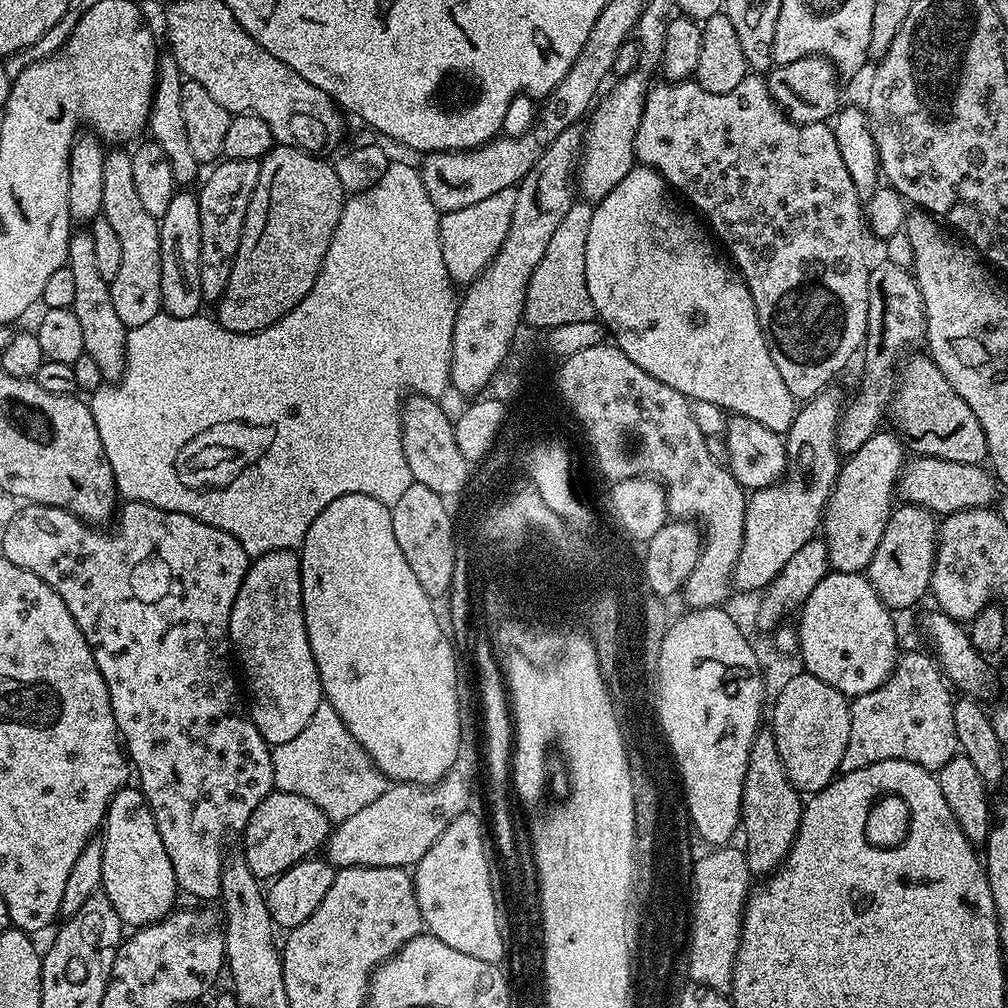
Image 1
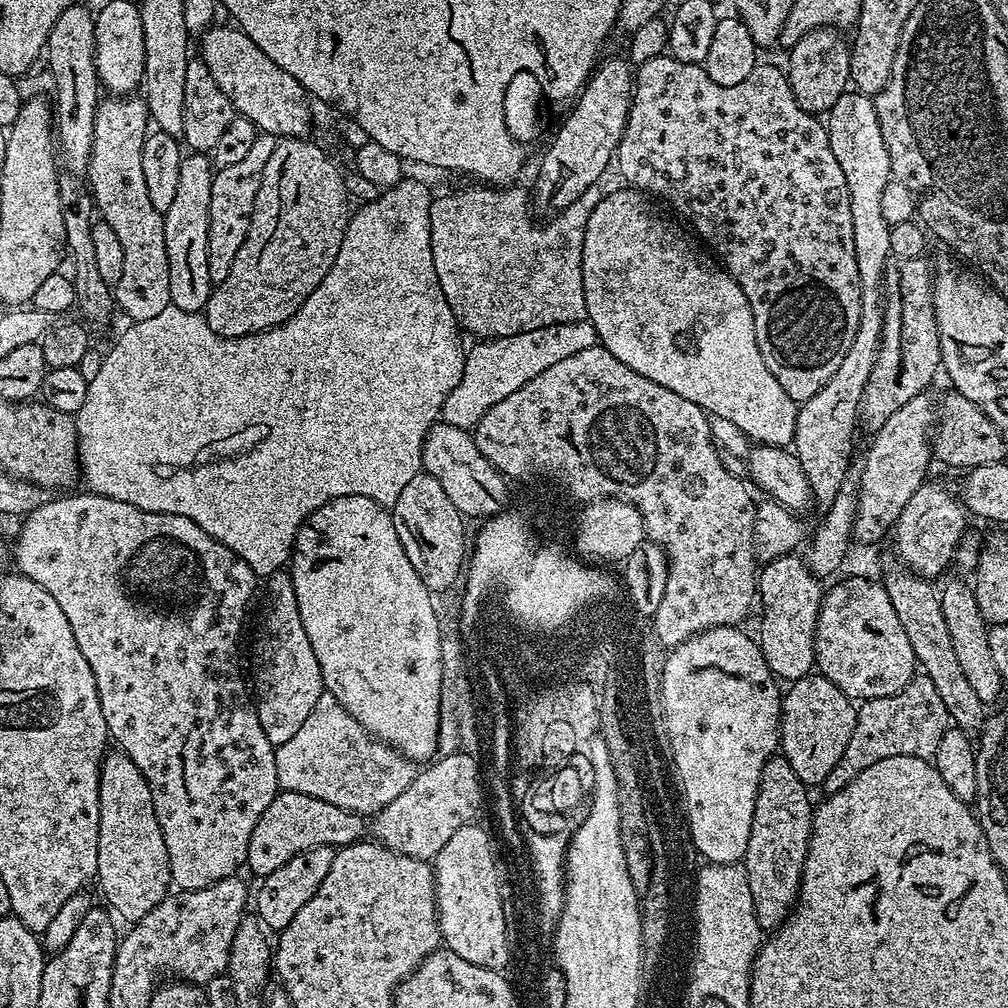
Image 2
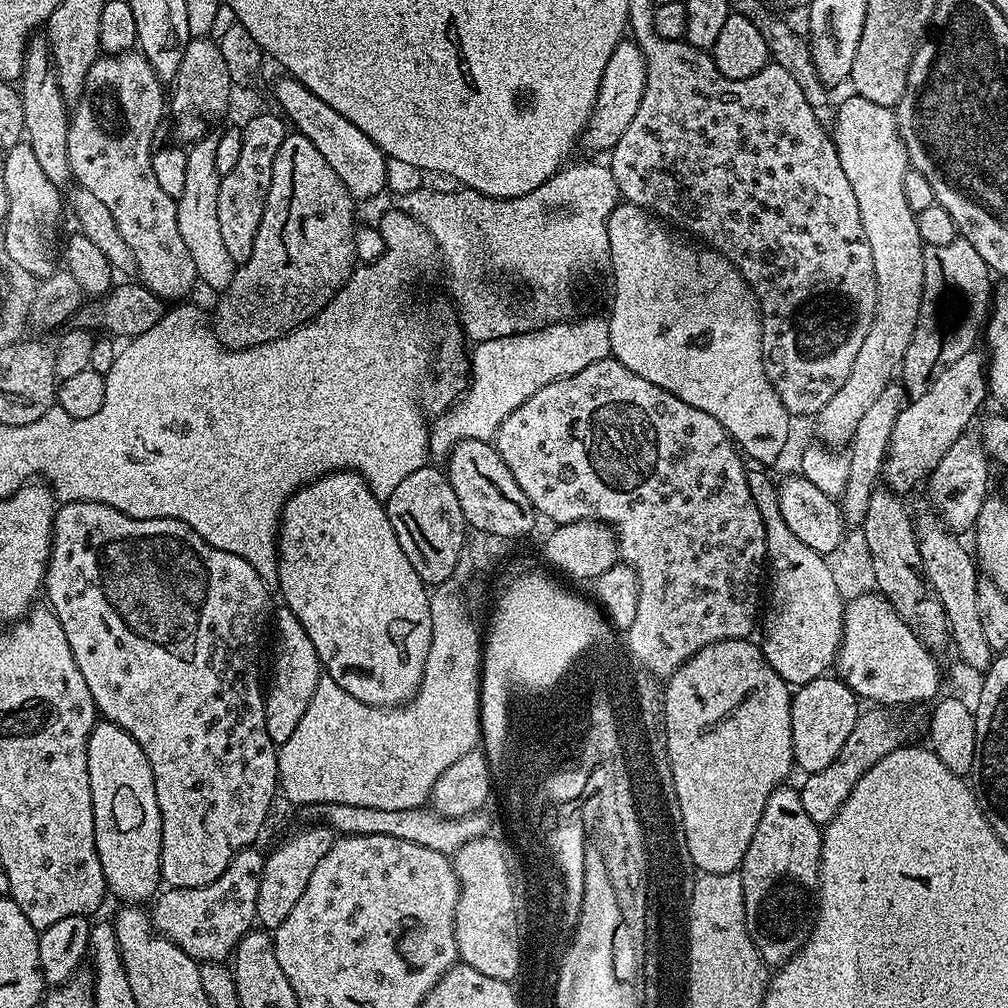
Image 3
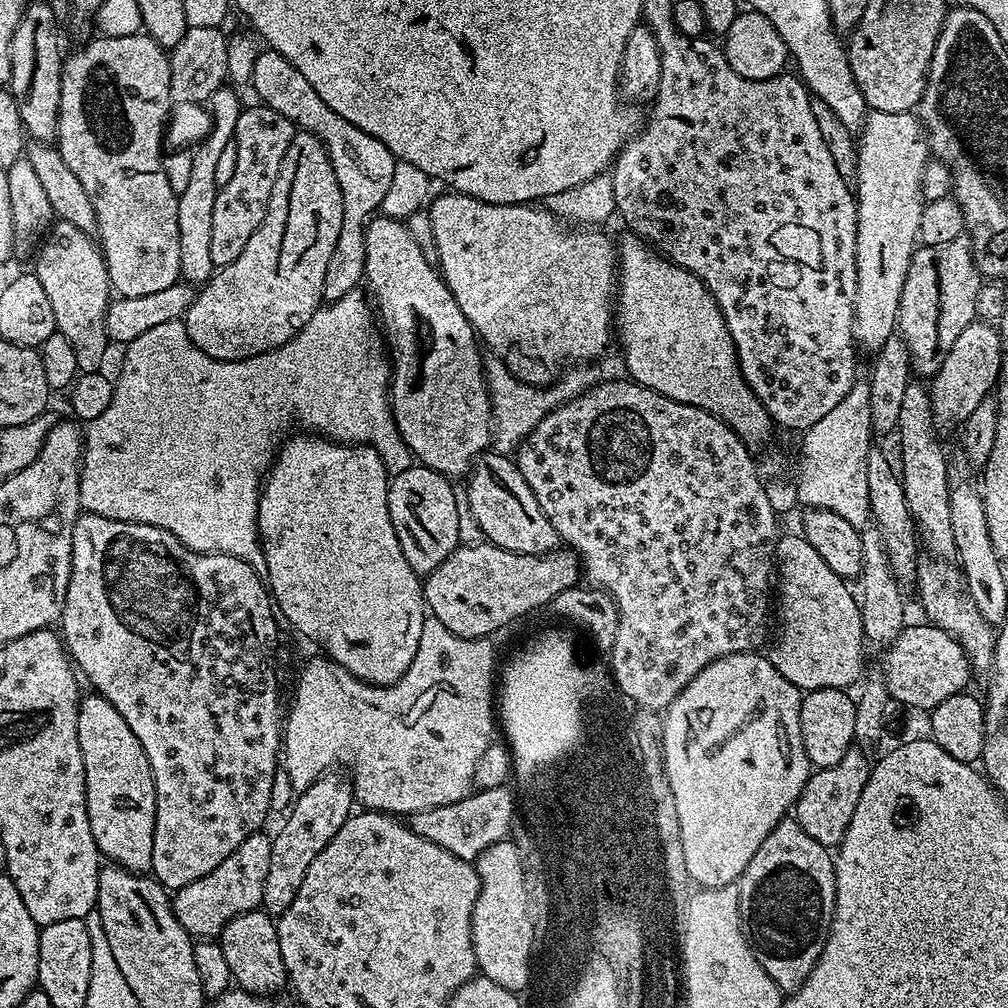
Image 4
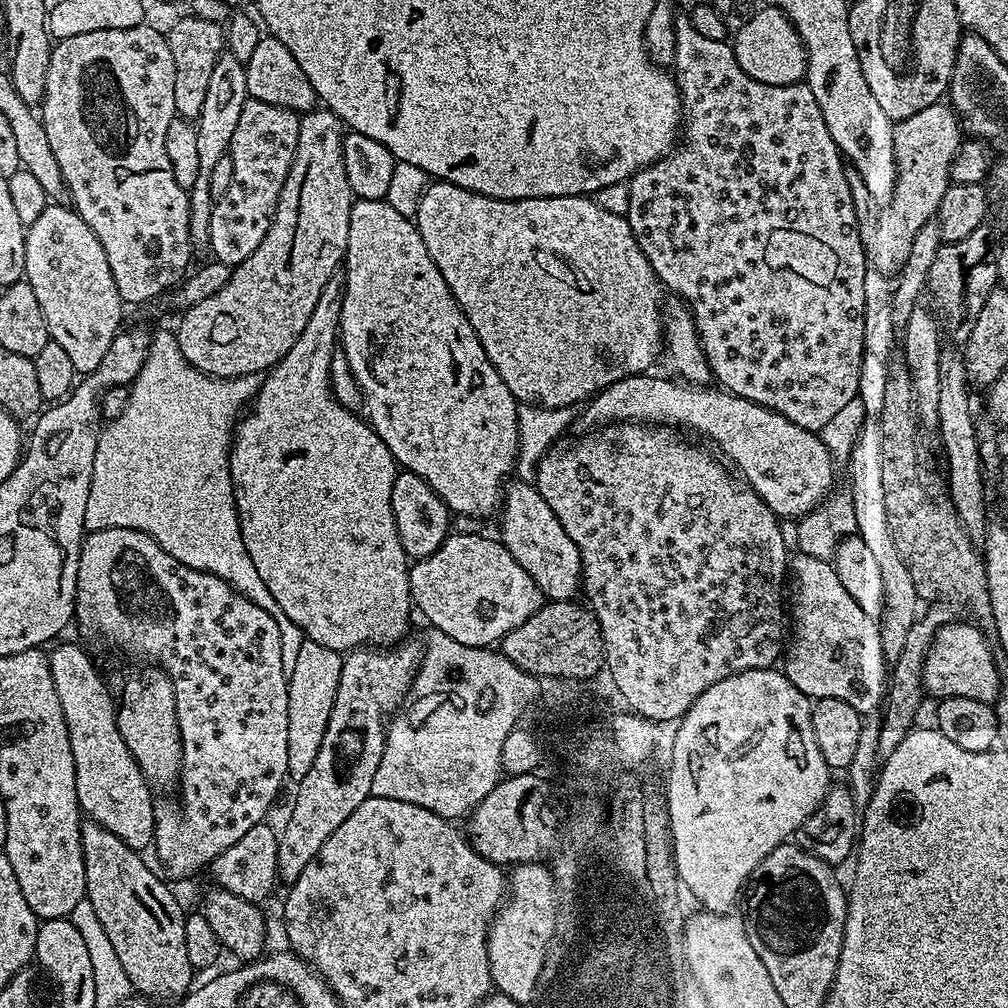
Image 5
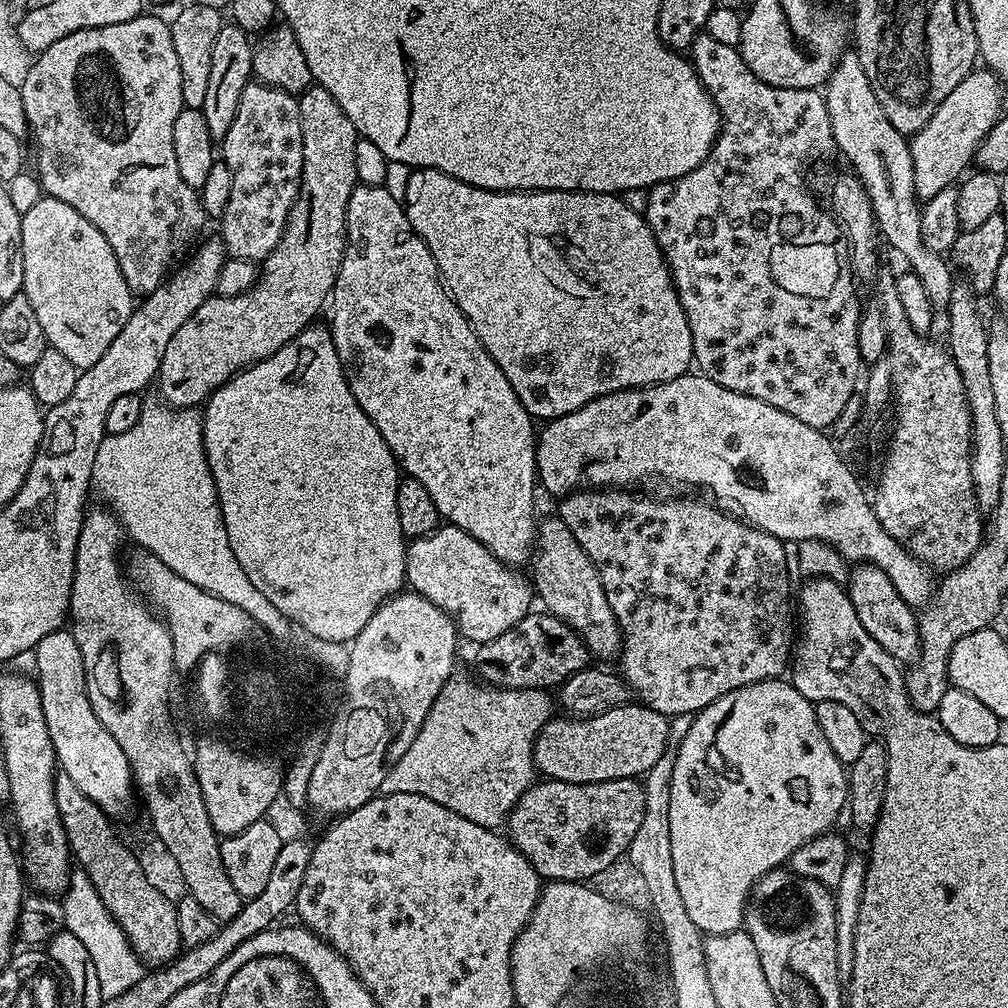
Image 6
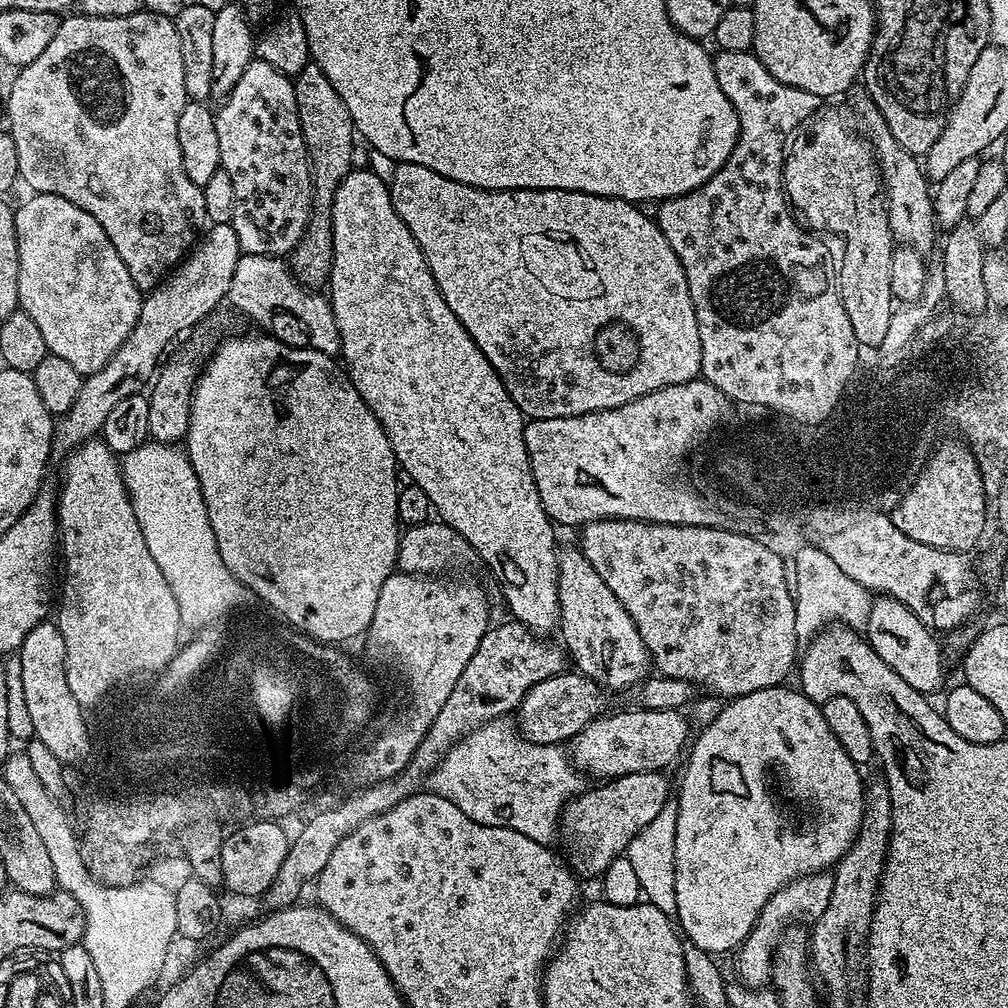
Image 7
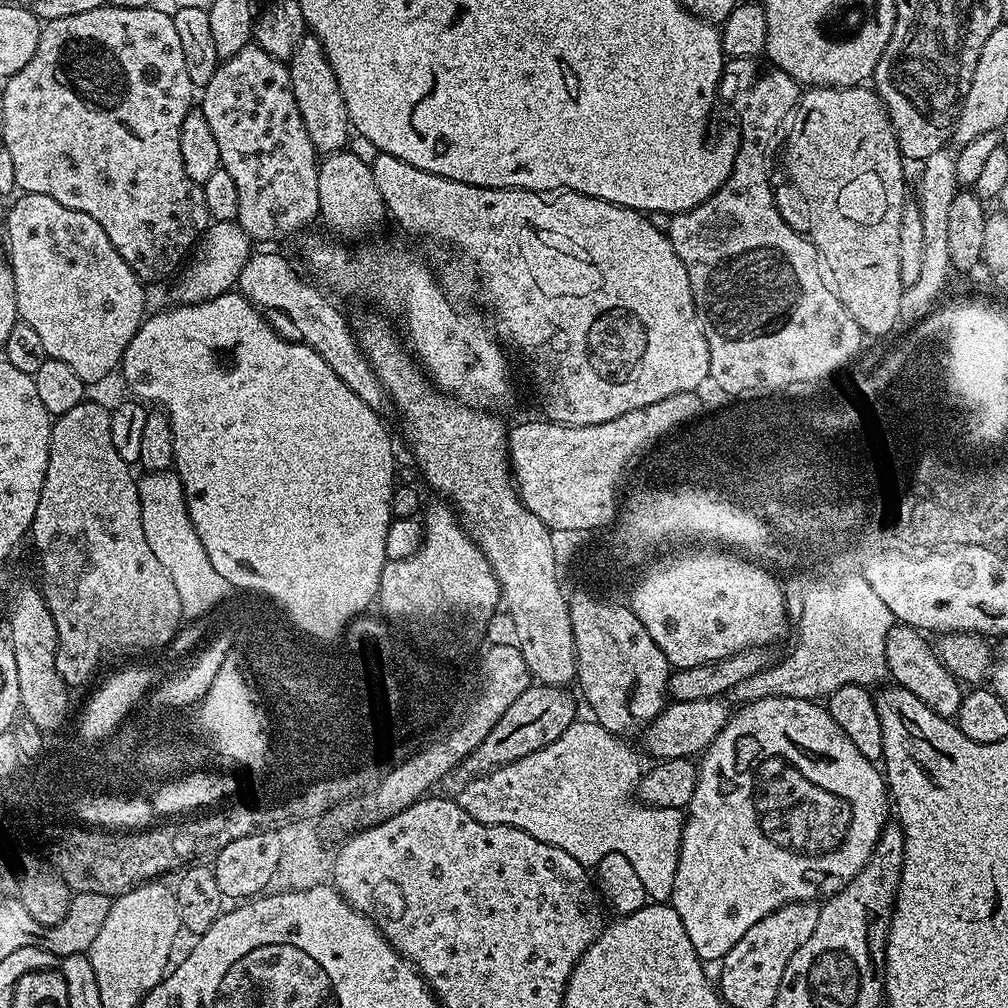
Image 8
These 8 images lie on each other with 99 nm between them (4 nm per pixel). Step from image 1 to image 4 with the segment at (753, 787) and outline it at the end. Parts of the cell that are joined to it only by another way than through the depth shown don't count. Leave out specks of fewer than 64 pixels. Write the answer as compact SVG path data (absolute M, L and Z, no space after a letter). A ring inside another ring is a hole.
M785 818L766 834L766 842L758 846L754 858L746 866L738 881L740 890L740 921L744 937L752 953L762 962L762 970L780 987L781 993L791 994L806 982L810 970L826 946L828 928L834 918L836 905L836 862L833 853L822 842L814 842L795 818Z

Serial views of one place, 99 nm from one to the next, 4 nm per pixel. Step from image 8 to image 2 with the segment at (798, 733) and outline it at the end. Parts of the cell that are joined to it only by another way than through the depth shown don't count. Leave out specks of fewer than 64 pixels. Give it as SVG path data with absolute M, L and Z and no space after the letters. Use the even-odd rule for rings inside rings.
M736 626L731 628L711 628L705 632L698 633L697 636L690 637L689 640L685 642L685 644L679 644L677 648L671 649L671 651L669 651L664 658L666 666L666 674L664 676L664 693L666 693L666 726L668 728L672 728L674 759L680 760L680 773L678 775L680 782L678 788L679 791L684 791L684 808L686 811L688 811L688 816L686 815L686 827L688 828L689 834L691 836L691 844L696 848L697 853L699 853L699 855L710 864L734 864L743 861L744 851L746 850L746 842L750 838L750 822L754 822L754 802L758 798L758 782L762 778L762 770L766 766L766 762L772 756L777 755L778 749L780 747L780 706L782 703L782 688L779 688L779 686L781 687L781 685L778 683L777 677L773 676L772 671L770 670L770 666L762 654L759 643L757 643L753 637L751 640L751 638L748 637L746 633L740 631L744 630L741 630Z

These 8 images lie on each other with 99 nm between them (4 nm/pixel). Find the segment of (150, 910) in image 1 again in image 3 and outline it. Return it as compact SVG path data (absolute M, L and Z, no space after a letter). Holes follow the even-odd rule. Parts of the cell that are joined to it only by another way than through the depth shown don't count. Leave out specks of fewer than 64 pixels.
M101 719L92 727L88 739L86 766L90 774L90 794L94 806L94 838L98 858L102 862L102 874L107 891L124 900L120 902L144 902L140 900L148 899L151 901L162 884L160 875L162 818L158 810L158 798L154 790L154 774L150 770L150 762L142 746L138 746L138 742L134 742L134 738L130 738L130 734L122 730L122 726L118 726L114 720Z

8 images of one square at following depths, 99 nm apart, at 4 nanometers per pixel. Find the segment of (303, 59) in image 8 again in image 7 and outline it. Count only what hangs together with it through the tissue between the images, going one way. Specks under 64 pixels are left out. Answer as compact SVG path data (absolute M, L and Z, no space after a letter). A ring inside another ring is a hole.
M310 62L294 77L294 98L298 102L298 118L308 147L308 161L312 164L314 191L312 217L308 219L303 238L290 253L290 267L300 283L320 286L332 272L332 203L340 180L354 168L354 129L346 102L338 98L338 90L330 86L330 78L322 74L317 64Z

